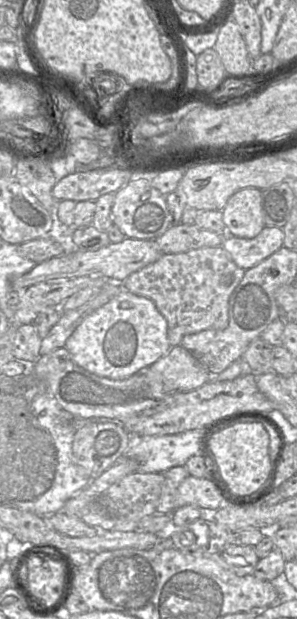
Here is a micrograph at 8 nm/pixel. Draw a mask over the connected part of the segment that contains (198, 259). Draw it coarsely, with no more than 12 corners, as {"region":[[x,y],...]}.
{"region":[[222,246],[161,255],[122,288],[174,347],[228,326],[244,273]]}

